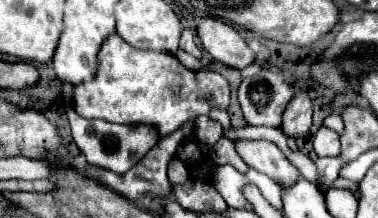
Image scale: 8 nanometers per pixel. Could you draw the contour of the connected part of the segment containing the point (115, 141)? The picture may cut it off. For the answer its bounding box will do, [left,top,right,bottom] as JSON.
[63,85,159,173]

